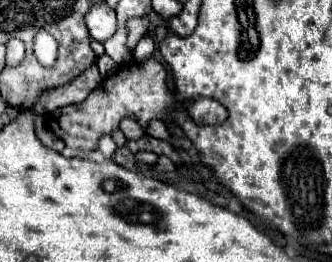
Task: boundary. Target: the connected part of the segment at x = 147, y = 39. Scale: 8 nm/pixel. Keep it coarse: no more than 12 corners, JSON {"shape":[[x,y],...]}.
{"shape":[[152,35],[138,41],[134,61],[146,61],[154,51]]}

